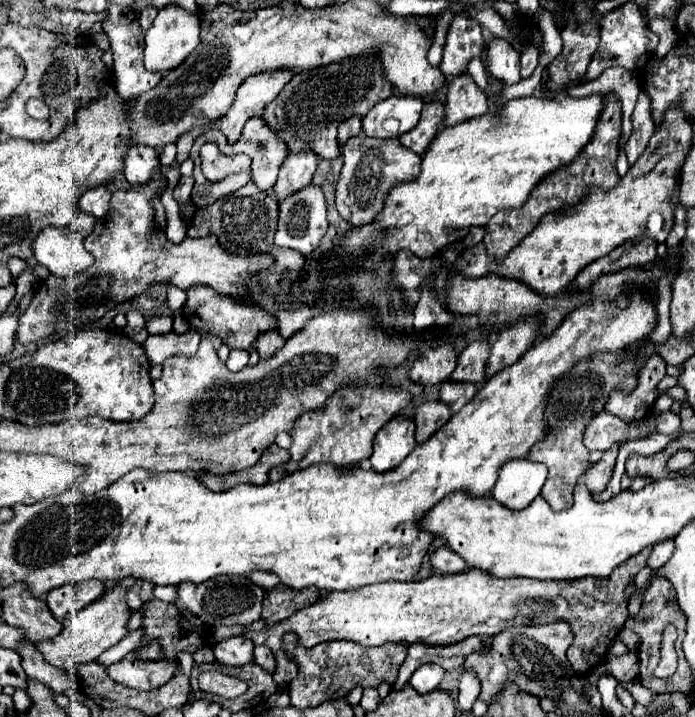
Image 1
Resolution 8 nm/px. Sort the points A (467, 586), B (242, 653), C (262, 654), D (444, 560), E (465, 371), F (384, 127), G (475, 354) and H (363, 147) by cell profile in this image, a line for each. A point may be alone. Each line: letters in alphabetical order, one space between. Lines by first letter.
A
B
C
D
E G
F
H

